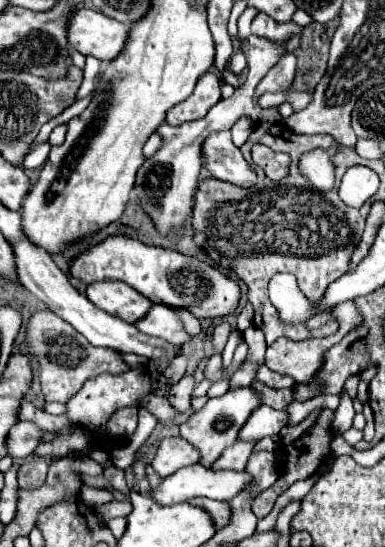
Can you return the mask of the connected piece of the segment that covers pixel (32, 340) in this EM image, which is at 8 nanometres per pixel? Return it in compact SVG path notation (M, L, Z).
M44 310L36 312L28 324L28 348L38 360L40 366L40 384L46 402L68 402L86 380L96 378L104 372L122 374L130 366L122 360L122 356L108 348L96 348L80 332L76 332L68 322L58 318L54 312Z

